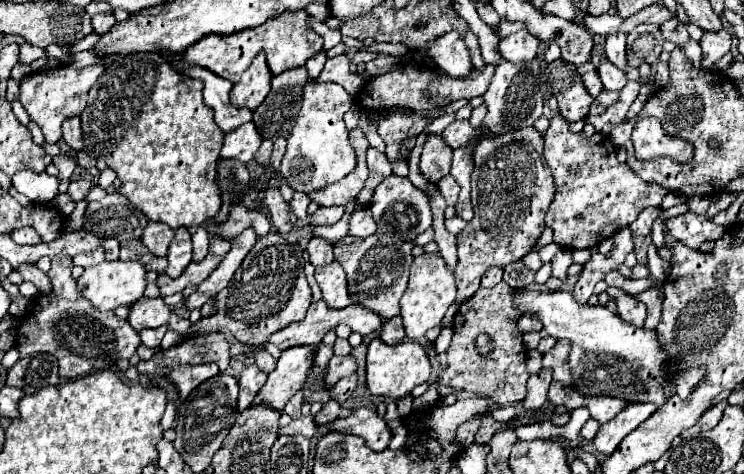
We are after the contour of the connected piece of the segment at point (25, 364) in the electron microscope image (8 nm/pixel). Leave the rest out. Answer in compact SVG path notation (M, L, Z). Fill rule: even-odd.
M32 353L22 359L8 371L6 385L18 387L24 395L32 395L42 387L58 385L58 363L50 353Z

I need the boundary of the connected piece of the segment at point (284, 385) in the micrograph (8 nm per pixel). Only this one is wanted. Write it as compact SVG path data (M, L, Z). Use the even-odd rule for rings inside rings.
M292 347L282 351L276 369L268 375L262 391L255 397L254 404L266 403L274 411L284 411L288 399L302 387L312 365L312 347Z

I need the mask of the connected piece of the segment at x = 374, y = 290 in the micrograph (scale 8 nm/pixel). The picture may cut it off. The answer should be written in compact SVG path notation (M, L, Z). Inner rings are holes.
M376 233L366 239L356 239L352 235L346 235L334 245L334 257L336 261L342 263L346 275L348 275L348 291L352 299L378 315L384 315L386 319L398 315L400 307L398 301L408 285L408 275L410 275L410 265L412 265L412 241L404 241L398 235L384 235ZM380 263L380 267L376 267ZM386 263L388 267L382 267Z

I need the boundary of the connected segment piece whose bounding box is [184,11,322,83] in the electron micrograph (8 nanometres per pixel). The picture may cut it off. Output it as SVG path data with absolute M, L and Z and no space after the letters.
M284 11L282 15L268 19L260 27L244 29L232 35L204 35L198 43L184 51L184 63L212 71L214 75L232 83L240 81L240 75L250 67L252 59L264 51L272 75L280 75L288 69L302 67L314 53L322 49L322 37L316 35L306 23L306 11Z

